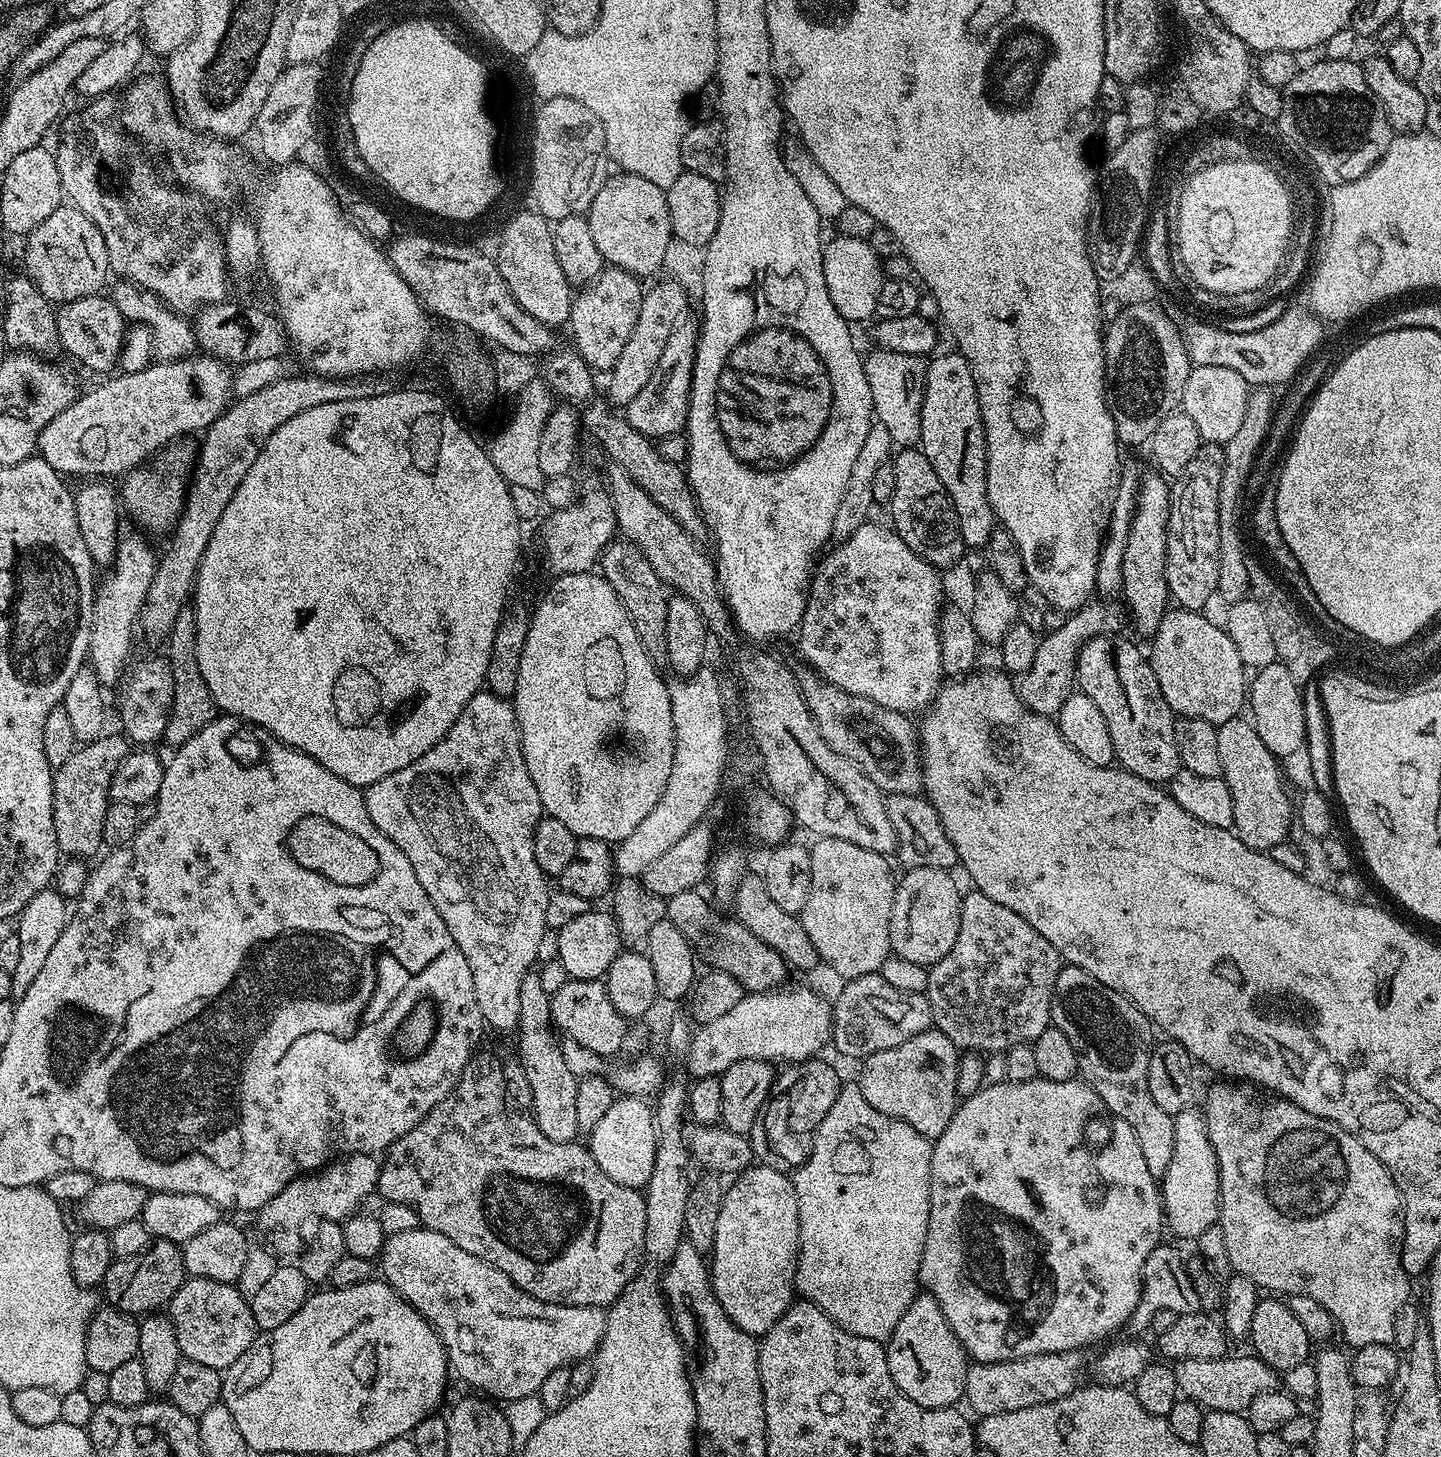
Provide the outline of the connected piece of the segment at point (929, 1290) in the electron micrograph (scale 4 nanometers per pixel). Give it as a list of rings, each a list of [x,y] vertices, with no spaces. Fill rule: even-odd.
[[[1037,1078],[1030,1082],[1003,1083],[985,1083],[984,1087],[978,1089],[974,1095],[963,1097],[957,1103],[956,1112],[950,1118],[950,1126],[946,1126],[946,1130],[942,1130],[940,1137],[932,1144],[932,1157],[930,1158],[930,1218],[928,1219],[928,1229],[926,1230],[926,1246],[922,1250],[922,1262],[920,1263],[919,1283],[922,1285],[923,1291],[927,1295],[933,1296],[940,1303],[942,1314],[946,1314],[946,1322],[950,1322],[958,1342],[964,1347],[969,1357],[978,1364],[1006,1362],[1007,1360],[1017,1360],[1034,1354],[1075,1352],[1087,1349],[1087,1344],[1096,1344],[1099,1340],[1104,1339],[1104,1341],[1107,1341],[1109,1339],[1107,1336],[1111,1332],[1118,1331],[1123,1324],[1127,1325],[1131,1321],[1132,1312],[1140,1301],[1140,1290],[1144,1287],[1146,1258],[1150,1258],[1152,1251],[1161,1243],[1160,1231],[1163,1233],[1166,1228],[1158,1178],[1154,1174],[1150,1174],[1150,1169],[1148,1169],[1146,1161],[1142,1158],[1142,1149],[1138,1146],[1138,1138],[1134,1138],[1134,1130],[1130,1130],[1130,1126],[1126,1126],[1126,1122],[1122,1122],[1122,1118],[1115,1116],[1106,1106],[1106,1102],[1102,1102],[1102,1098],[1098,1098],[1098,1094],[1092,1088],[1079,1079],[1054,1082],[1053,1080]]]

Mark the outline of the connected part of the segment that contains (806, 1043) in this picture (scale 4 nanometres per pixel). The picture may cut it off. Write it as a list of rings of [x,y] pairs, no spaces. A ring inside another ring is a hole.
[[[781,986],[770,992],[753,992],[746,994],[726,1014],[714,1018],[714,1022],[699,1025],[691,1033],[690,1047],[687,1049],[689,1077],[720,1076],[734,1062],[742,1062],[746,1058],[755,1060],[788,1060],[789,1065],[799,1064],[802,1060],[819,1057],[824,1047],[829,1047],[832,1038],[832,1004],[820,1000],[820,996],[812,988],[788,988]]]

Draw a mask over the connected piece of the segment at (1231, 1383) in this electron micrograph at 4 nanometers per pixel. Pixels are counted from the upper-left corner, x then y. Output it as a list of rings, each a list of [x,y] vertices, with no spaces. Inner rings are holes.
[[[1229,1354],[1211,1360],[1210,1358],[1186,1358],[1175,1361],[1176,1381],[1180,1387],[1180,1396],[1193,1400],[1201,1408],[1210,1412],[1247,1413],[1250,1402],[1258,1398],[1258,1394],[1277,1391],[1282,1380],[1275,1368],[1271,1368],[1265,1360],[1255,1354],[1235,1356]]]

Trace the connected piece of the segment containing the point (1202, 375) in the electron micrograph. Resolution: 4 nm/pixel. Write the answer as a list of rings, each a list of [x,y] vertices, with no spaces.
[[[1195,366],[1189,371],[1180,399],[1182,410],[1198,426],[1201,441],[1224,445],[1238,434],[1250,395],[1250,386],[1242,374],[1226,370],[1226,366]]]

